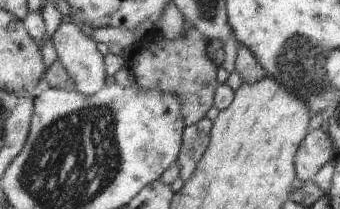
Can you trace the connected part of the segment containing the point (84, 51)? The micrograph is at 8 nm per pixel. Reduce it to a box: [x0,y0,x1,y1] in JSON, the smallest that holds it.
[51,22,107,96]

